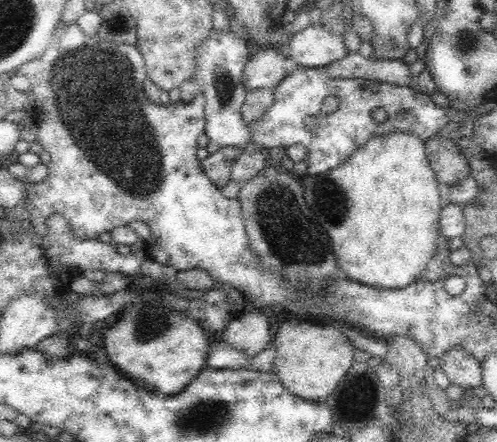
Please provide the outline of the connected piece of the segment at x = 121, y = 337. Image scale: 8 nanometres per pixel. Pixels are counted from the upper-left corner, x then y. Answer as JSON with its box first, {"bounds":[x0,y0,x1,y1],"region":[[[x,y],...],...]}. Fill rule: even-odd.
{"bounds":[104,300,208,396],"region":[[[138,300],[104,334],[108,364],[138,387],[159,396],[173,396],[206,366],[208,336],[197,320],[164,306],[159,300]]]}

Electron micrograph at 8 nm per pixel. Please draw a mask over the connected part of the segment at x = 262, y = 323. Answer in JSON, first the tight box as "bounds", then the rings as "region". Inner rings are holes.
{"bounds":[222,312,270,357],"region":[[[245,312],[226,326],[222,338],[226,344],[248,357],[260,354],[270,340],[268,318],[258,312]]]}

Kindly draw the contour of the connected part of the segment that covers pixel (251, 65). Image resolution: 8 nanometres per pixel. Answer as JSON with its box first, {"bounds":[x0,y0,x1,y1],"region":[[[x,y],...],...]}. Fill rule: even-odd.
{"bounds":[241,47,286,92],"region":[[[259,47],[256,55],[250,55],[241,74],[247,92],[260,89],[275,89],[284,80],[286,57],[278,48]]]}

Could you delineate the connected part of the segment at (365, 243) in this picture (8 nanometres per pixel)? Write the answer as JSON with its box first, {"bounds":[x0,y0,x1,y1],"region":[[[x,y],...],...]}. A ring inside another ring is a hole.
{"bounds":[302,132,441,290],"region":[[[394,132],[368,140],[345,164],[326,174],[324,182],[302,180],[304,198],[322,224],[336,254],[336,265],[348,279],[366,286],[394,290],[420,279],[432,256],[435,256],[441,234],[439,183],[426,157],[426,142],[406,132]]]}

